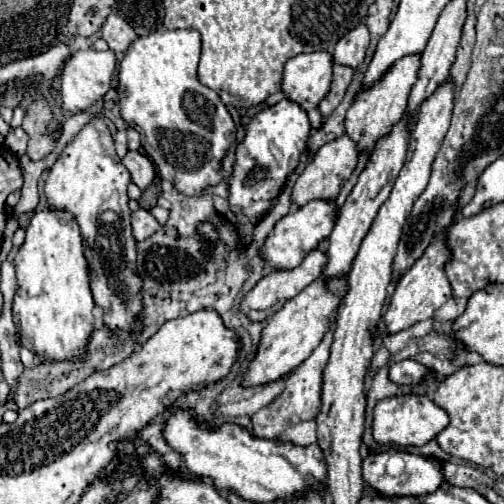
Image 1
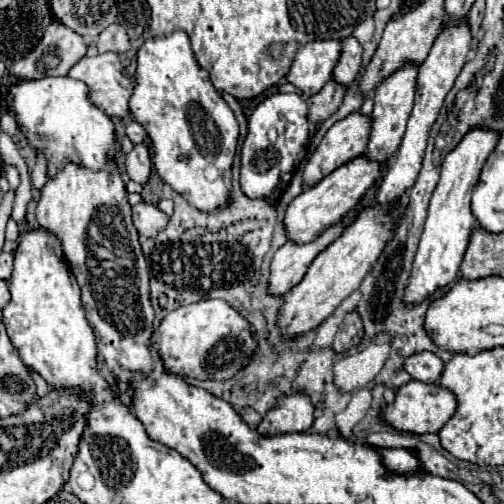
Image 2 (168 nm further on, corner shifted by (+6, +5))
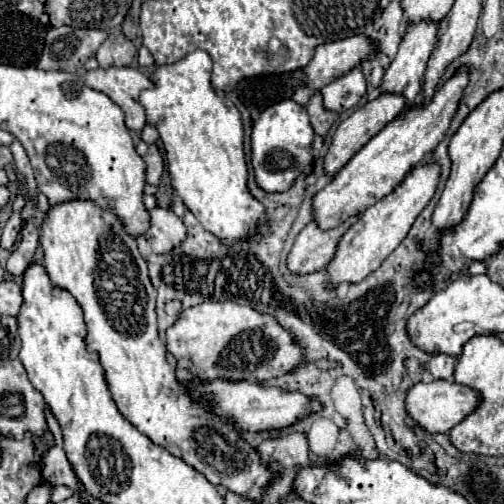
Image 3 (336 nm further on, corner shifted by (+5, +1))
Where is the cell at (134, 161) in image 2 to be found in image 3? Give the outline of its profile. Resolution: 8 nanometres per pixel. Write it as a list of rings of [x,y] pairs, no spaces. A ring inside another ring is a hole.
[[[149,146],[143,160],[145,160],[145,182],[157,186],[159,178],[163,174],[163,156],[157,150],[157,146]]]

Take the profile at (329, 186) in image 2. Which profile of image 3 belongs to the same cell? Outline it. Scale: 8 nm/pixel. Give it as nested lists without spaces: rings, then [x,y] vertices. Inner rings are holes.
[[[461,68],[457,76],[447,80],[435,92],[429,104],[421,104],[407,110],[403,116],[389,122],[375,138],[371,138],[333,176],[333,180],[313,196],[313,220],[319,224],[319,228],[321,230],[335,228],[349,216],[361,214],[367,206],[375,204],[379,198],[395,190],[395,186],[403,182],[403,178],[415,168],[415,164],[427,158],[433,152],[433,148],[443,140],[467,82],[469,82],[469,74],[465,68]]]

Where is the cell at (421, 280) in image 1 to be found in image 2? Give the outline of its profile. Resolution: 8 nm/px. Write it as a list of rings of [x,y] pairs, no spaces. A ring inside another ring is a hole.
[[[484,128],[468,130],[466,136],[458,142],[458,146],[444,158],[440,182],[430,198],[428,218],[424,224],[424,232],[420,236],[420,246],[406,286],[406,294],[404,294],[406,302],[422,302],[430,292],[458,278],[462,258],[468,248],[468,240],[472,232],[478,228],[478,220],[470,212],[472,188],[480,178],[480,170],[486,158],[496,148],[498,138],[500,132],[496,130],[484,130]]]

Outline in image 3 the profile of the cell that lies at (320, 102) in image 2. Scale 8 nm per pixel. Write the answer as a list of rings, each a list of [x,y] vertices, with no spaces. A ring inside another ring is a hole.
[[[319,92],[311,96],[311,100],[307,102],[305,110],[309,112],[313,130],[315,130],[317,134],[321,134],[321,136],[325,136],[325,134],[329,132],[329,128],[331,128],[331,126],[337,122],[337,118],[339,118],[337,112],[331,112],[331,110],[327,110],[327,108],[323,106],[323,96],[321,96]]]

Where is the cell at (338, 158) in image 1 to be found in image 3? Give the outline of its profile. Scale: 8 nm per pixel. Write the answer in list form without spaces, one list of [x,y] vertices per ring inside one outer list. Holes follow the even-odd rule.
[[[381,94],[379,98],[367,102],[363,108],[357,108],[347,120],[343,120],[335,134],[333,134],[333,142],[327,150],[327,156],[325,156],[325,162],[323,162],[323,170],[327,176],[335,176],[361,148],[363,144],[367,144],[373,136],[377,136],[391,120],[395,120],[399,116],[399,112],[403,110],[405,106],[405,98],[403,96],[395,96],[395,94]]]

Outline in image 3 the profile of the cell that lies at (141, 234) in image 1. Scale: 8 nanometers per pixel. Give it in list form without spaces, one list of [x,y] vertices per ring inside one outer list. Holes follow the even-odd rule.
[[[153,208],[149,210],[149,216],[151,216],[149,228],[143,234],[143,238],[149,242],[155,254],[165,254],[167,250],[171,250],[175,244],[183,240],[185,234],[183,220],[177,218],[171,210]]]

